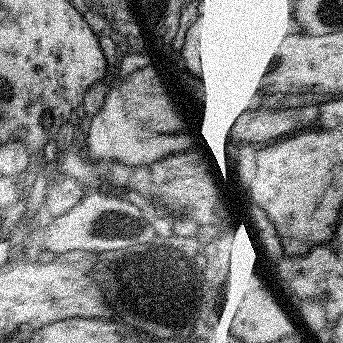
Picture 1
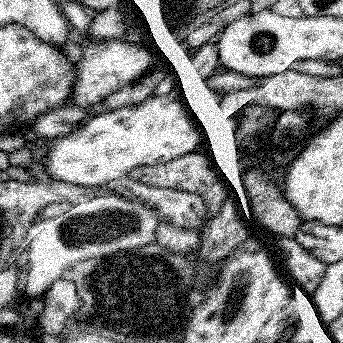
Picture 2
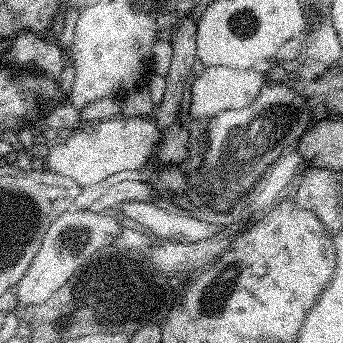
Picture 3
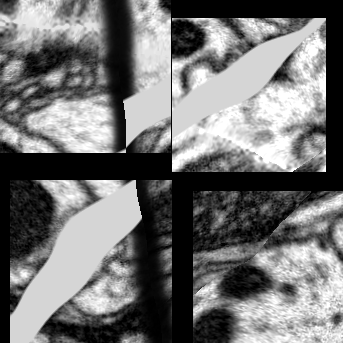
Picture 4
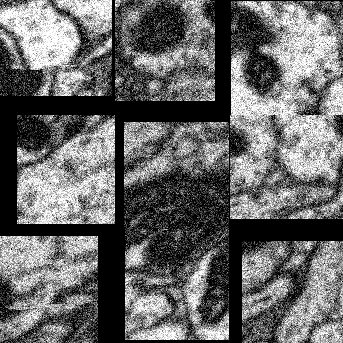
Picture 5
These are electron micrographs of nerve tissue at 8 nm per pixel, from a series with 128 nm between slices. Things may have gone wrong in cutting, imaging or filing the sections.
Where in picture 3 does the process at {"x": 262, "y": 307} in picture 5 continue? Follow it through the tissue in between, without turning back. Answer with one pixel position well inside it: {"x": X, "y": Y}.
{"x": 71, "y": 238}

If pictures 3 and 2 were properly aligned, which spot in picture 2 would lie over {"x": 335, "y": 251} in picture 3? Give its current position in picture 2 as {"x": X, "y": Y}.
{"x": 331, "y": 266}

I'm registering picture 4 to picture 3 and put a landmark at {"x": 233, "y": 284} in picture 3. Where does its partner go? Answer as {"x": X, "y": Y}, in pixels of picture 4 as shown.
{"x": 253, "y": 307}

